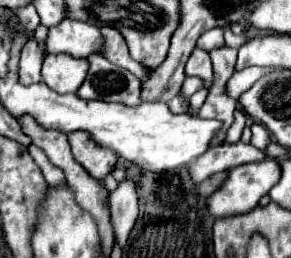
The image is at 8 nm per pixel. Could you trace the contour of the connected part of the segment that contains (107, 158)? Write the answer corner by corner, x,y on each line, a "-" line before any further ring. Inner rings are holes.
77,130
75,134
67,134
67,138
69,138
75,160
95,180
103,180
115,168
117,154
103,146
95,146
95,142
91,142
91,138
87,138
87,134
83,134
83,130

